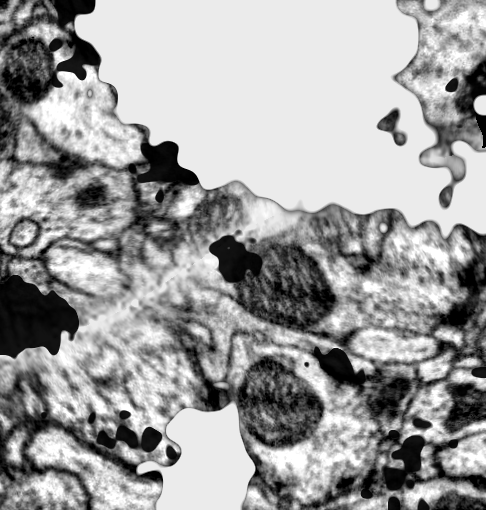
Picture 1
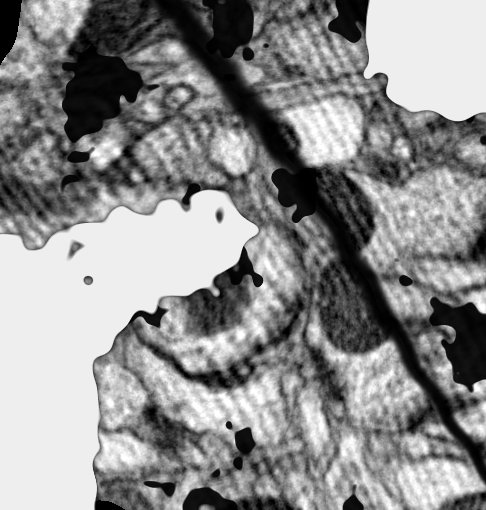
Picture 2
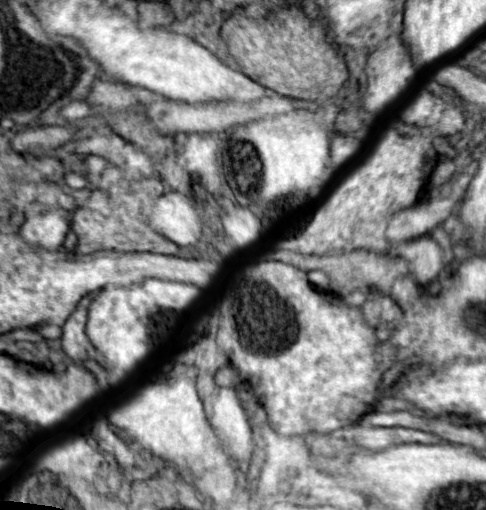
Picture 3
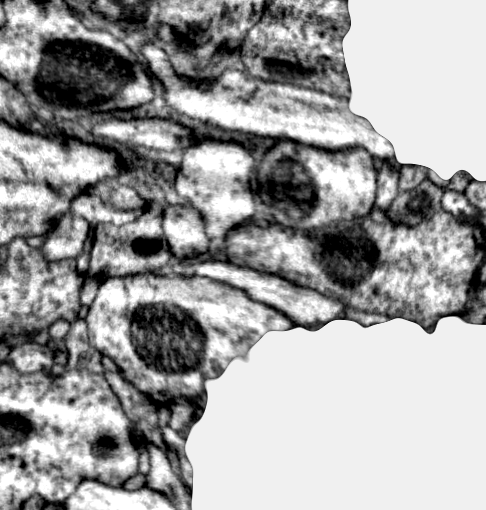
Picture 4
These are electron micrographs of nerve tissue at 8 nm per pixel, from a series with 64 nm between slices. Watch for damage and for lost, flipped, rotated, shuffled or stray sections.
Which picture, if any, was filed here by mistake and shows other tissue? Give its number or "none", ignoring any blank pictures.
none

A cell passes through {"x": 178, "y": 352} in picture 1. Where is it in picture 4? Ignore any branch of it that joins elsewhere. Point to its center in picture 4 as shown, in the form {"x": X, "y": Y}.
{"x": 167, "y": 330}

